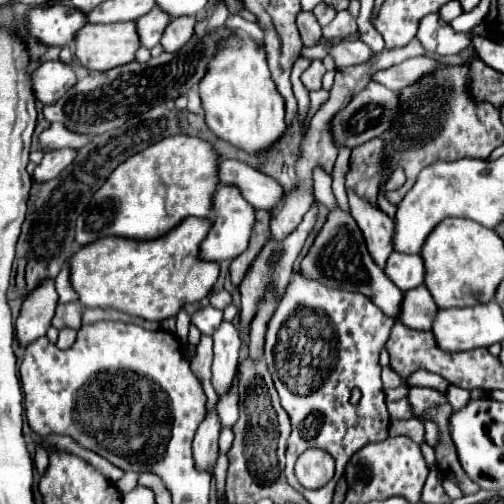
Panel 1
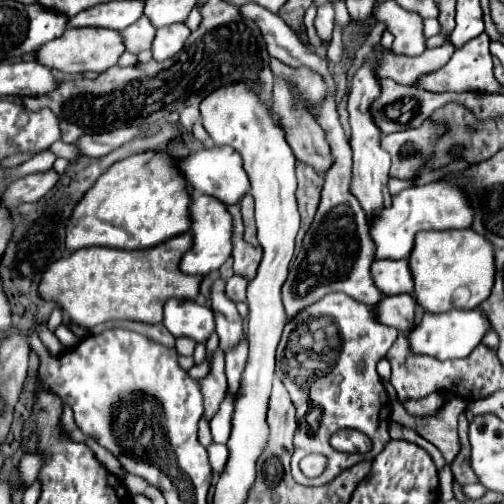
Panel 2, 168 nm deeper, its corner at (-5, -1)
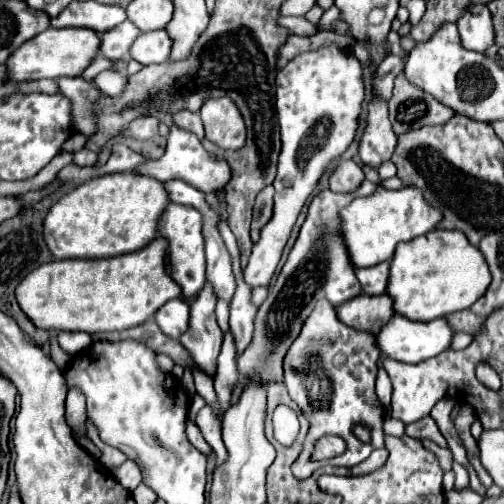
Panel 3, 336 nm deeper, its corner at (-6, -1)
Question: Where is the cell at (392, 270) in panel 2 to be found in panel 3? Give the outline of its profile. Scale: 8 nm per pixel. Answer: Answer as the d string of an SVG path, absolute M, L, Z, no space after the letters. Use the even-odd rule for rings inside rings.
M378 263L374 267L356 269L356 277L366 295L382 295L388 283L388 263Z

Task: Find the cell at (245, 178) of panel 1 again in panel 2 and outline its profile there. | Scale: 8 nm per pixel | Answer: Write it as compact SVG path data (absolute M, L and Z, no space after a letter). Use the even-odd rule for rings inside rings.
M209 147L203 151L191 153L189 157L183 157L177 167L197 191L213 195L213 197L225 201L227 205L237 205L243 199L243 195L247 195L251 189L247 171L243 169L241 155L237 151L233 151L231 147Z

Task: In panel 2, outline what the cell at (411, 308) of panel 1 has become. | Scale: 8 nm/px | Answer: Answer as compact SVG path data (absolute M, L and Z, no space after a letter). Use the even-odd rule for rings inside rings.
M393 295L383 297L383 303L379 303L379 321L387 323L391 327L397 327L401 333L411 333L415 327L415 315L417 315L419 303L415 303L413 295Z

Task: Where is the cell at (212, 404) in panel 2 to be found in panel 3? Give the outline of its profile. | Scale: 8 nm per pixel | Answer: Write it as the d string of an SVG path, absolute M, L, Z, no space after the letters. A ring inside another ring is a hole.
M206 281L198 297L190 303L190 325L184 335L178 337L178 343L190 351L190 355L200 363L200 367L216 367L216 359L222 345L222 331L216 323L216 293Z

